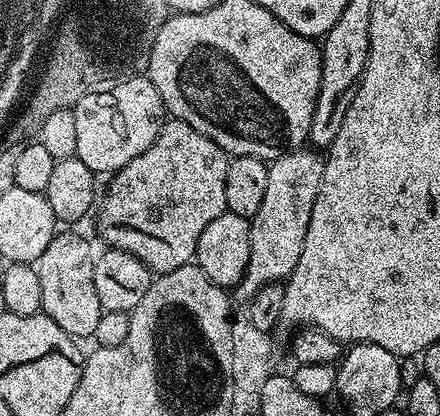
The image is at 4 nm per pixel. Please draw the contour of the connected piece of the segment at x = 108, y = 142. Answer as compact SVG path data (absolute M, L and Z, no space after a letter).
M145 74L120 81L120 85L102 93L102 131L94 133L90 127L90 131L80 131L80 135L76 135L76 158L95 173L119 171L156 141L163 122L162 98Z

